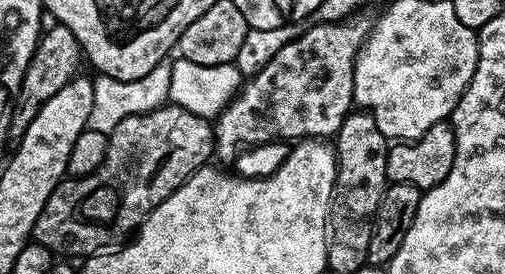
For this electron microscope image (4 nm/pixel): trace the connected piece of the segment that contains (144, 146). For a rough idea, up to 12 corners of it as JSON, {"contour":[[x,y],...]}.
{"contour":[[169,102],[123,119],[32,239],[120,246],[214,159],[214,125]]}

